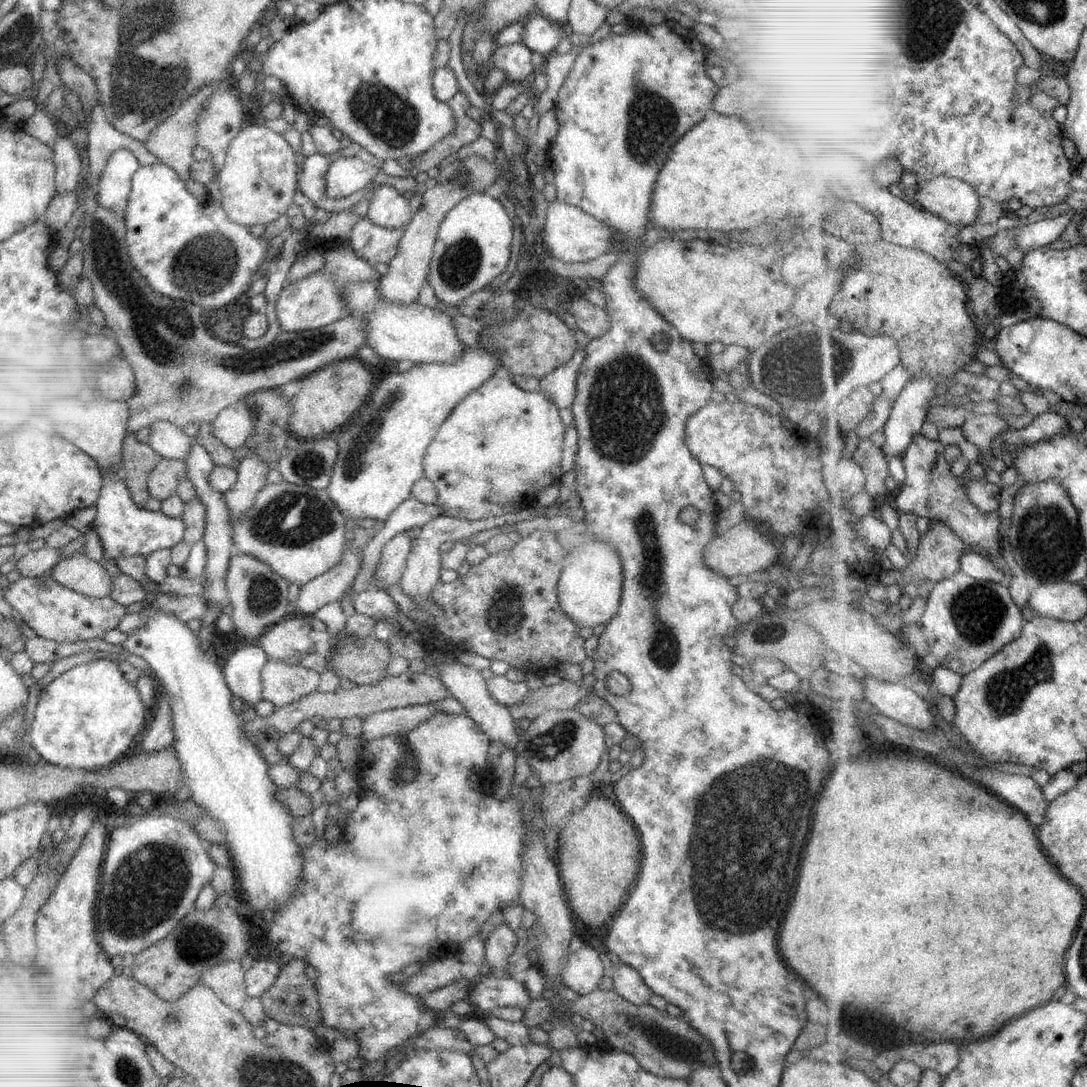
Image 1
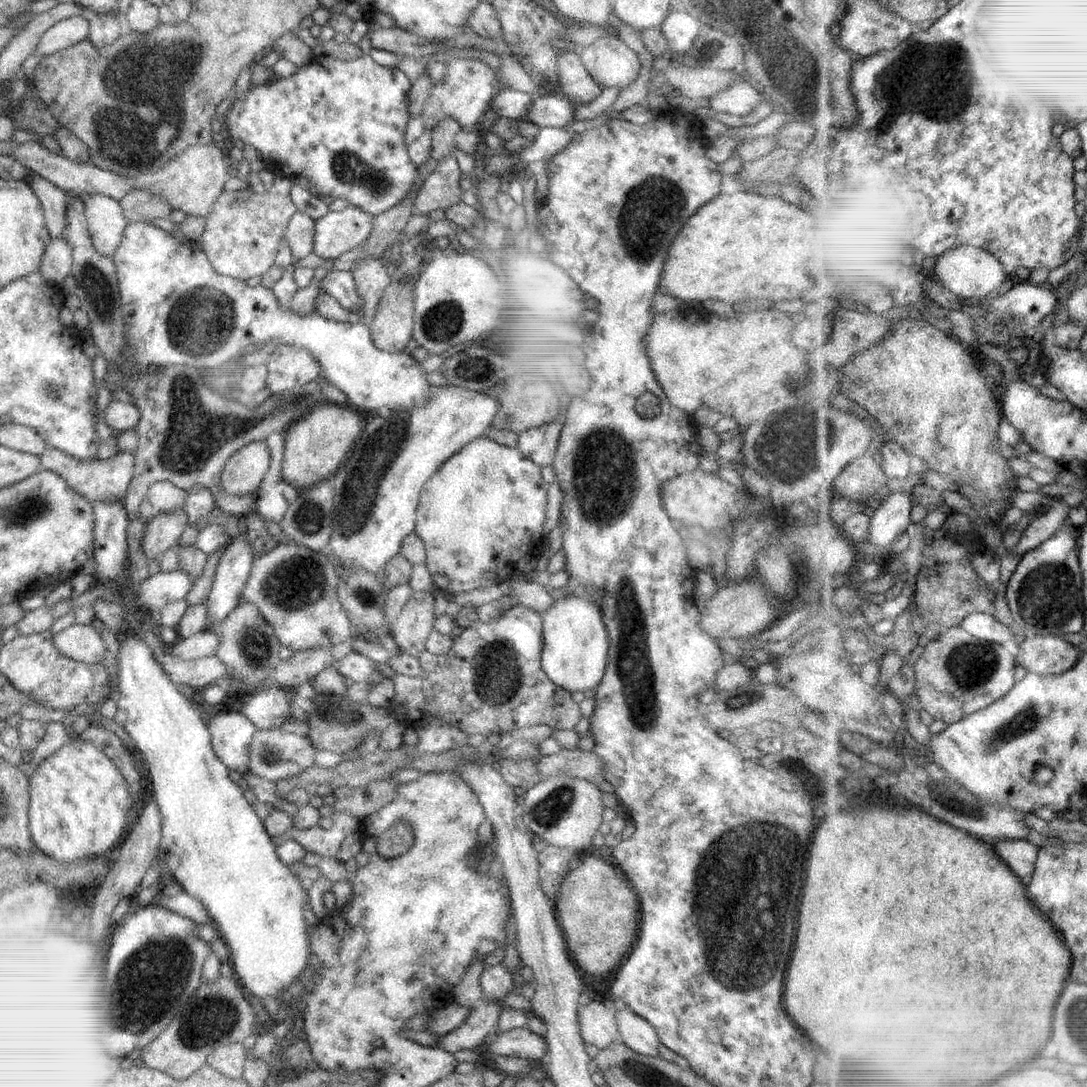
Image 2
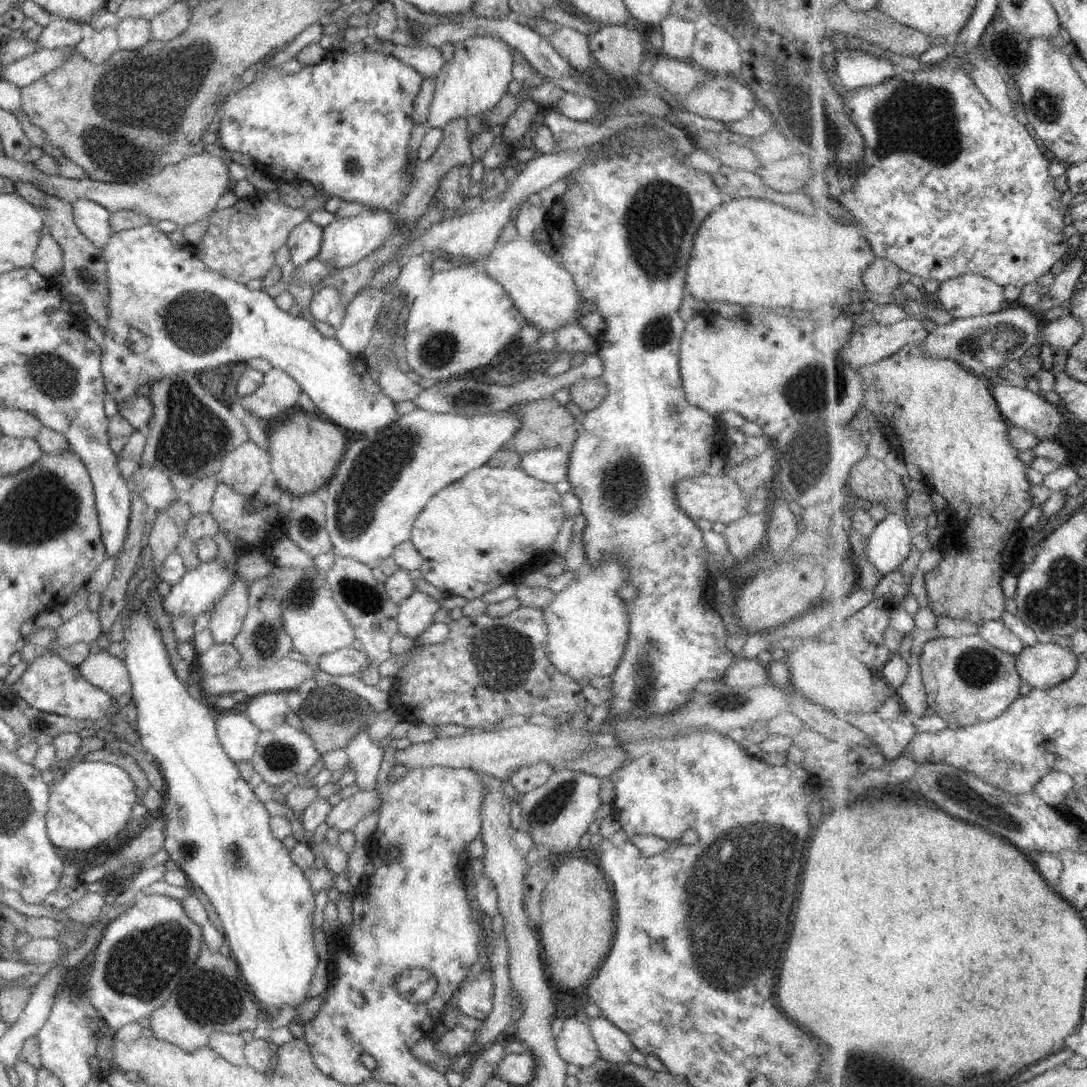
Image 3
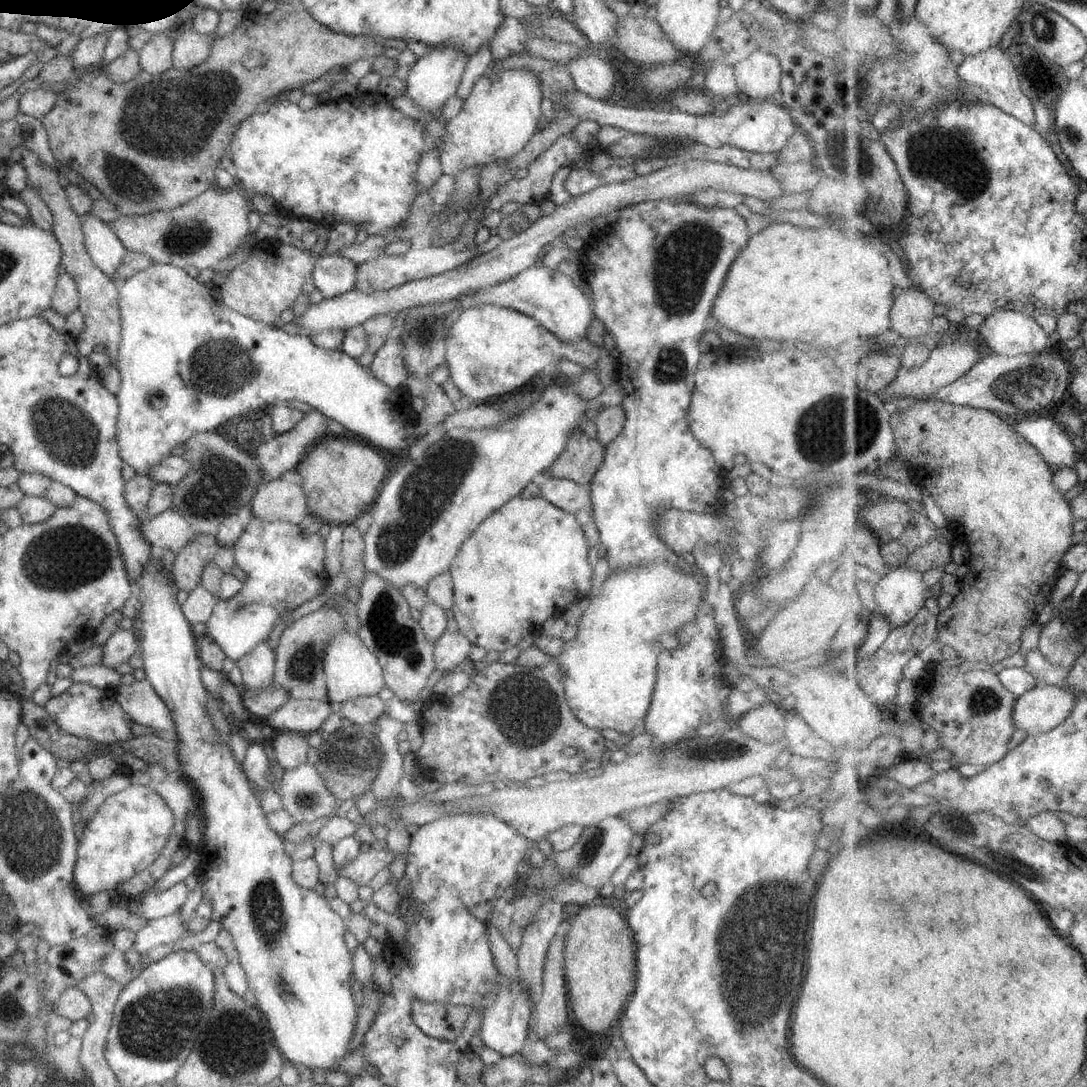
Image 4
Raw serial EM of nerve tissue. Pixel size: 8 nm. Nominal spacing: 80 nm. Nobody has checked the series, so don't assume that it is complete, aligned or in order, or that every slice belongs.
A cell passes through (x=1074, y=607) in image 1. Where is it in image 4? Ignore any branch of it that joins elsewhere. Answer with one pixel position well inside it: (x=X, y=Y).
(x=1044, y=708)

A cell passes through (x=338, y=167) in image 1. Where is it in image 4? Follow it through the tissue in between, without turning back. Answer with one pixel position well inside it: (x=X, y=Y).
(x=383, y=273)

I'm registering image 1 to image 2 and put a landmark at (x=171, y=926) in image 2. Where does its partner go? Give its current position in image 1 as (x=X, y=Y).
(x=167, y=841)

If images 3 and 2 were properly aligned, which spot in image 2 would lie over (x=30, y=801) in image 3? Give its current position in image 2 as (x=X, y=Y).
(x=17, y=799)

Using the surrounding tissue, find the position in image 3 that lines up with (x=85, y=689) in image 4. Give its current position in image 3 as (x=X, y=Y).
(x=53, y=664)

